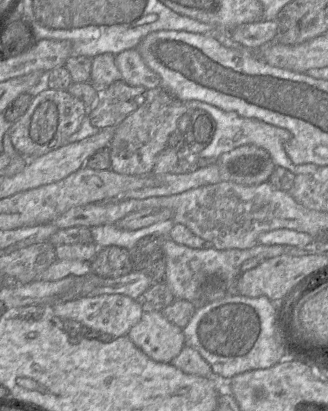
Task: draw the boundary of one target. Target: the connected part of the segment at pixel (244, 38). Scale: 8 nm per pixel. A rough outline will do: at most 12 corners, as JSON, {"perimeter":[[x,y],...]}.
{"perimeter":[[276,20],[245,23],[229,34],[247,49],[275,40]]}

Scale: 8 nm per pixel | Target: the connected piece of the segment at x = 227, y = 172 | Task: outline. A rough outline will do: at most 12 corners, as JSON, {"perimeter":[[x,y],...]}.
{"perimeter":[[243,145],[215,160],[221,181],[258,185],[276,165]]}

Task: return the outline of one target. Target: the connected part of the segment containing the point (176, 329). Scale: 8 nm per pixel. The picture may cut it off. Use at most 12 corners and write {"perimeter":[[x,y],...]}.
{"perimeter":[[145,311],[127,335],[147,356],[170,363],[182,328]]}

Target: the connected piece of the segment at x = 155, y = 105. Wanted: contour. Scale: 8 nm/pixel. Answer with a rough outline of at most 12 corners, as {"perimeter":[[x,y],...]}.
{"perimeter":[[162,87],[114,128],[110,169],[153,175],[188,111]]}

